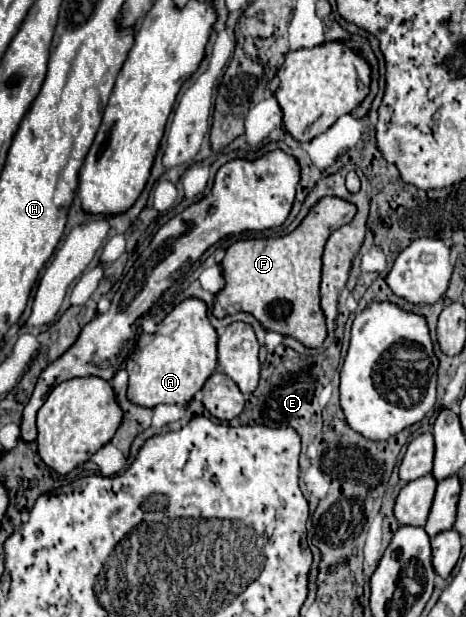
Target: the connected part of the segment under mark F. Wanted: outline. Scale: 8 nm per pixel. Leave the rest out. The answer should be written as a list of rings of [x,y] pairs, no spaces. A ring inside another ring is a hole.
[[[327,196],[321,198],[287,236],[233,242],[221,260],[225,286],[215,296],[213,316],[225,318],[235,312],[249,312],[265,330],[291,336],[307,348],[319,348],[327,336],[325,316],[319,308],[323,246],[333,230],[353,220],[355,212],[357,208],[353,204]]]

